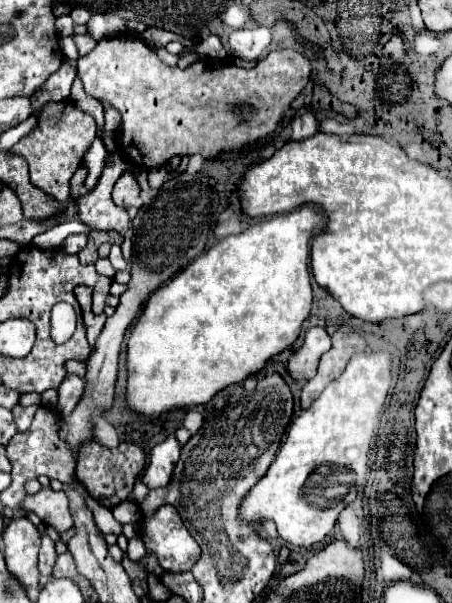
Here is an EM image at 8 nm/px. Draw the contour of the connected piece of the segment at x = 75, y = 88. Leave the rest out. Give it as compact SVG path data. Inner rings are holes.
M79 76L75 78L75 83L71 87L71 101L85 113L93 115L95 123L97 123L97 135L103 139L105 137L105 109L101 103L97 103L97 99L89 97L79 79Z

